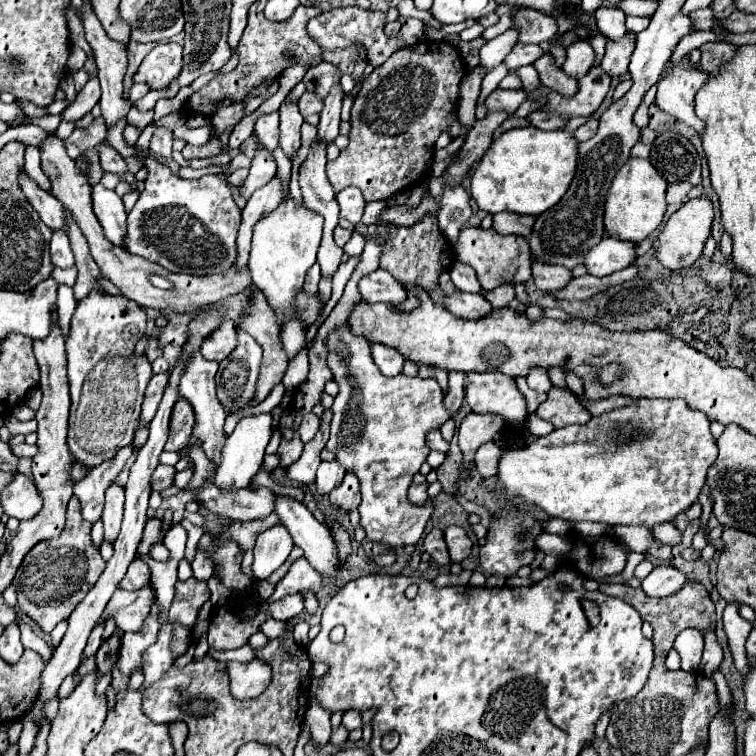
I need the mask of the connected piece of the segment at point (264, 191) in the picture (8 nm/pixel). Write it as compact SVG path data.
M273 177L267 185L263 185L261 189L257 189L249 201L247 207L243 209L243 221L241 221L241 229L239 229L239 255L235 261L235 267L245 267L247 259L249 259L249 249L251 249L251 233L253 233L253 225L259 219L259 215L273 211L283 197L287 195L287 187L281 183L279 177Z

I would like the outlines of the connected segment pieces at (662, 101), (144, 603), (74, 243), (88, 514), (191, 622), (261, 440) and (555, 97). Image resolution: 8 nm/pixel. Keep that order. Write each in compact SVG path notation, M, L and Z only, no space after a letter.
M685 55L679 63L673 65L673 69L661 77L657 83L657 105L673 115L677 121L693 127L697 133L701 133L703 121L695 117L695 95L707 81L707 73L703 71L691 71L687 69L689 57Z
M145 585L143 589L137 589L137 591L117 589L101 615L101 621L107 623L109 619L113 619L117 629L123 633L139 631L151 609L153 599L155 599L155 589L149 585Z
M67 211L67 227L69 227L69 243L71 243L71 249L75 253L75 265L79 269L79 279L73 287L75 291L75 299L81 301L85 299L91 291L103 291L107 293L101 285L99 285L99 265L91 259L91 253L89 253L89 247L87 247L87 241L81 233L81 229L75 225L75 221L71 219L71 213Z
M131 445L123 447L113 459L107 459L99 467L89 469L87 475L73 485L73 493L81 499L83 519L87 519L89 523L97 523L101 519L105 491L113 483L113 479L119 475L119 471L123 469L131 453L133 453Z
M191 577L185 582L178 581L175 589L175 597L169 609L169 622L193 629L199 617L199 609L209 599L209 587L207 583Z
M259 413L259 415L249 415L249 417L239 419L235 431L229 435L229 439L223 445L221 463L219 463L213 483L221 491L249 487L251 479L255 477L255 473L259 471L259 467L263 463L263 455L265 455L265 447L267 447L269 439L271 439L271 415L269 413Z
M593 67L579 81L579 93L569 99L561 97L559 93L555 93L547 87L539 87L535 91L535 95L547 97L547 105L543 107L543 111L559 113L559 115L567 115L567 117L579 117L579 115L591 115L599 109L601 101L605 99L607 91L609 91L609 83L611 83L611 77L601 67Z

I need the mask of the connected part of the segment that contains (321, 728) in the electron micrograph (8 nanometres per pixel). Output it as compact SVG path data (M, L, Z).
M315 697L309 699L309 707L305 713L305 723L311 729L311 739L315 743L329 743L331 737L331 713L323 709Z

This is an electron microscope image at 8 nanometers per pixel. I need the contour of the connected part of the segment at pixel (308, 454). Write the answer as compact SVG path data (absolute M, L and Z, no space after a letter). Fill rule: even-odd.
M325 411L325 415L320 422L319 433L315 435L315 439L307 442L301 457L293 465L289 465L289 469L287 469L287 479L289 481L297 481L297 483L305 483L305 485L315 483L315 471L321 463L319 453L325 447L325 443L330 436L331 411Z

